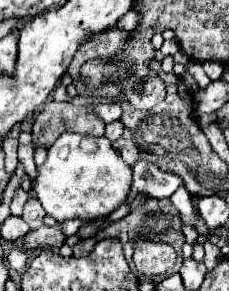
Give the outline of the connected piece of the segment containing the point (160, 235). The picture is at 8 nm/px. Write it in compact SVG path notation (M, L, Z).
M149 198L147 202L145 202L145 200L143 200L143 202L137 202L135 208L133 208L125 218L121 218L121 220L113 222L111 226L103 228L101 232L97 232L97 236L93 236L93 238L89 238L89 240L85 240L85 242L77 242L77 244L73 246L73 256L77 256L77 258L79 258L79 256L87 256L99 240L115 238L115 240L119 240L119 242L123 244L125 258L127 258L127 262L131 264L131 268L133 268L133 258L131 258L131 256L133 256L135 246L137 246L139 240L147 240L147 242L167 242L169 246L175 248L175 252L177 252L177 256L179 256L179 260L181 260L181 246L183 246L183 242L185 242L185 236L183 236L183 230L181 230L181 228L183 228L181 216L179 216L177 208L171 204L169 198L167 198L167 200Z

